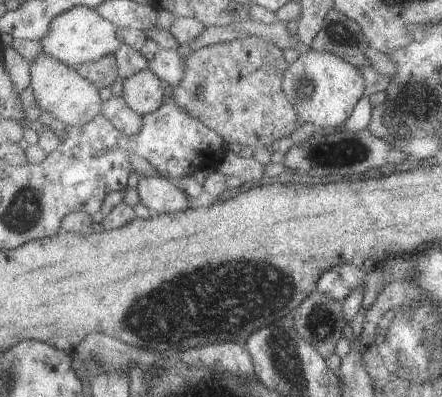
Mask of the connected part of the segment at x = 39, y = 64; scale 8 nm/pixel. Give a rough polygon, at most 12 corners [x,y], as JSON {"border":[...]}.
{"border":[[57,57],[31,63],[31,86],[56,125],[103,113],[100,91]]}

